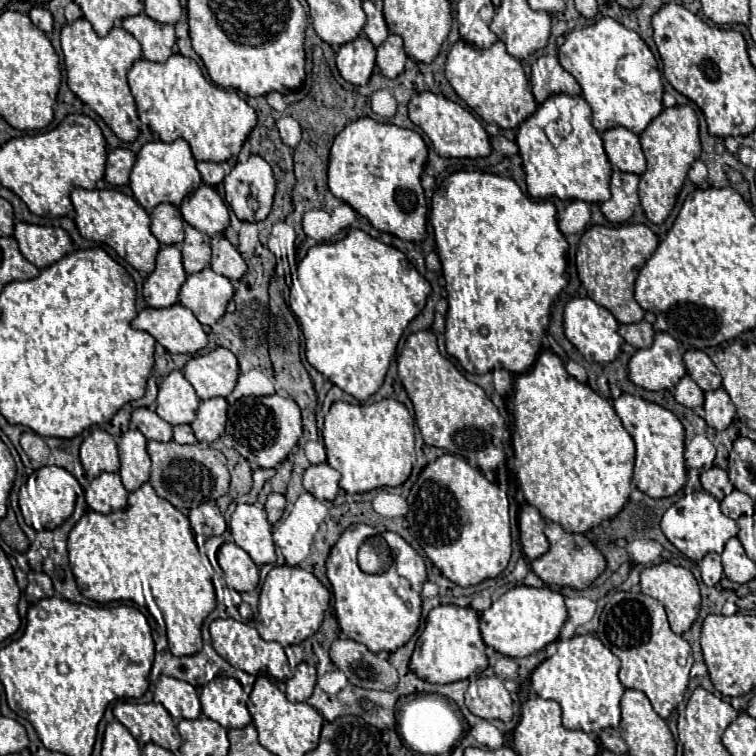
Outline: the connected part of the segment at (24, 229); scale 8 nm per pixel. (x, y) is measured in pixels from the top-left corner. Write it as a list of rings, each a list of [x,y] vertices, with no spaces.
[[[17,222],[13,236],[19,242],[21,254],[39,270],[55,264],[73,250],[69,234],[63,228],[55,226],[35,226],[27,222]]]

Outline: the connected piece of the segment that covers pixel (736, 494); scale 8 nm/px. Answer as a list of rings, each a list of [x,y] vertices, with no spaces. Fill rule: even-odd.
[[[733,490],[729,496],[723,498],[721,510],[723,510],[725,516],[737,520],[743,514],[753,514],[755,512],[755,504],[753,504],[753,500],[747,494],[743,494],[739,490]]]

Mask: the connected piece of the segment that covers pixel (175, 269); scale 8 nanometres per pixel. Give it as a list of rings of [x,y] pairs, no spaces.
[[[163,246],[157,256],[157,268],[143,284],[143,298],[151,308],[169,308],[177,302],[179,288],[187,274],[177,246]]]

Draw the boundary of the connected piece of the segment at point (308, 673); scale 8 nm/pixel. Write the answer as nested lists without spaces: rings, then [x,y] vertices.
[[[301,662],[295,668],[293,676],[287,680],[285,694],[287,694],[287,698],[291,702],[305,702],[313,694],[315,684],[317,684],[317,672],[315,672],[315,668],[305,664],[305,662]]]

